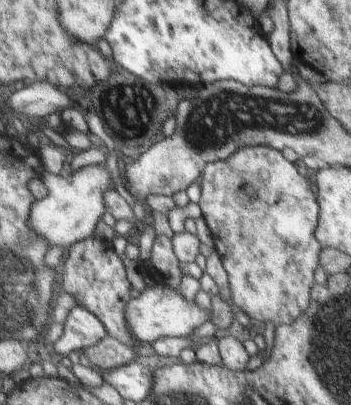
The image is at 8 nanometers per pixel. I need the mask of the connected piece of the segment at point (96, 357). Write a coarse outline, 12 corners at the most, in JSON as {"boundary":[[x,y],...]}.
{"boundary":[[108,335],[82,353],[100,372],[128,364],[131,346]]}

